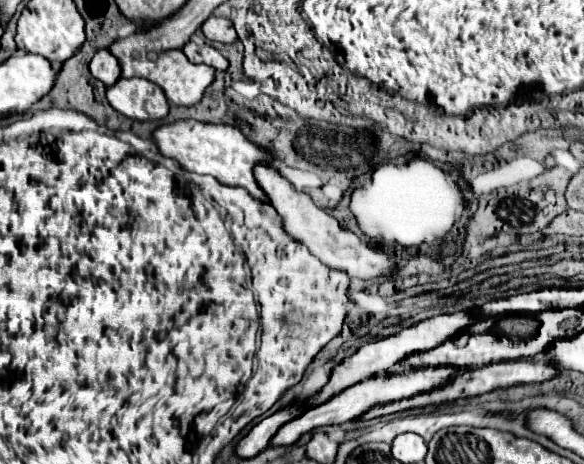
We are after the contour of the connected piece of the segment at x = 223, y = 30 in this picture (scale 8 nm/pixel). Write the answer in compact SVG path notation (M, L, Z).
M210 16L202 24L202 32L212 42L226 42L226 44L230 44L230 42L234 42L238 38L232 22L226 20L226 18L216 18L216 16Z

